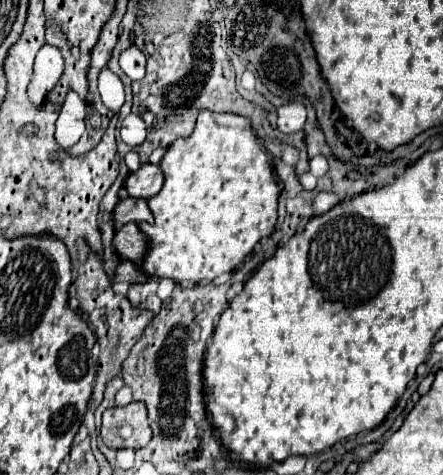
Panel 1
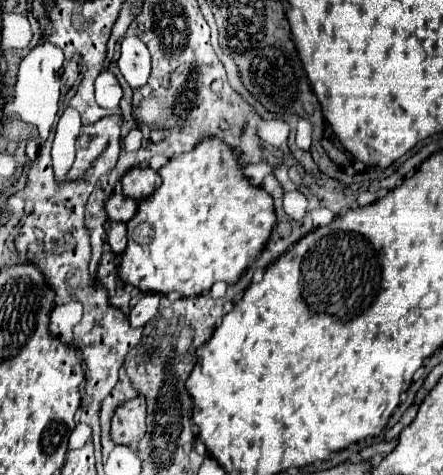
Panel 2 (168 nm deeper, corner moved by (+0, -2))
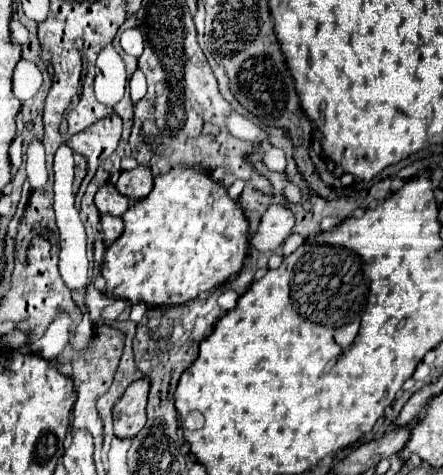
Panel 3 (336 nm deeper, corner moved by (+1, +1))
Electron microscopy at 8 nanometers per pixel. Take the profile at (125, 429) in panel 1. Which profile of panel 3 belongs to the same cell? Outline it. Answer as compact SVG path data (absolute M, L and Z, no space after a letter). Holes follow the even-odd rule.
M146 378L136 380L114 404L114 434L118 438L134 438L144 428L148 390L150 384Z

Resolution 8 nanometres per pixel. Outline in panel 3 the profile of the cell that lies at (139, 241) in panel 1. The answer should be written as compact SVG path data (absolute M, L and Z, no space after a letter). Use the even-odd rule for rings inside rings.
M102 216L100 218L100 228L104 234L104 244L110 246L112 240L118 240L124 232L124 222L122 218L114 218L114 216Z

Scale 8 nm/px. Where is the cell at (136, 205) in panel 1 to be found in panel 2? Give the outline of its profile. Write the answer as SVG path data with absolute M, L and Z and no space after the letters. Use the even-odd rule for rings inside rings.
M113 193L107 201L105 201L105 211L107 211L107 217L111 221L121 221L121 223L127 223L135 211L137 211L137 201L121 195L121 193Z

